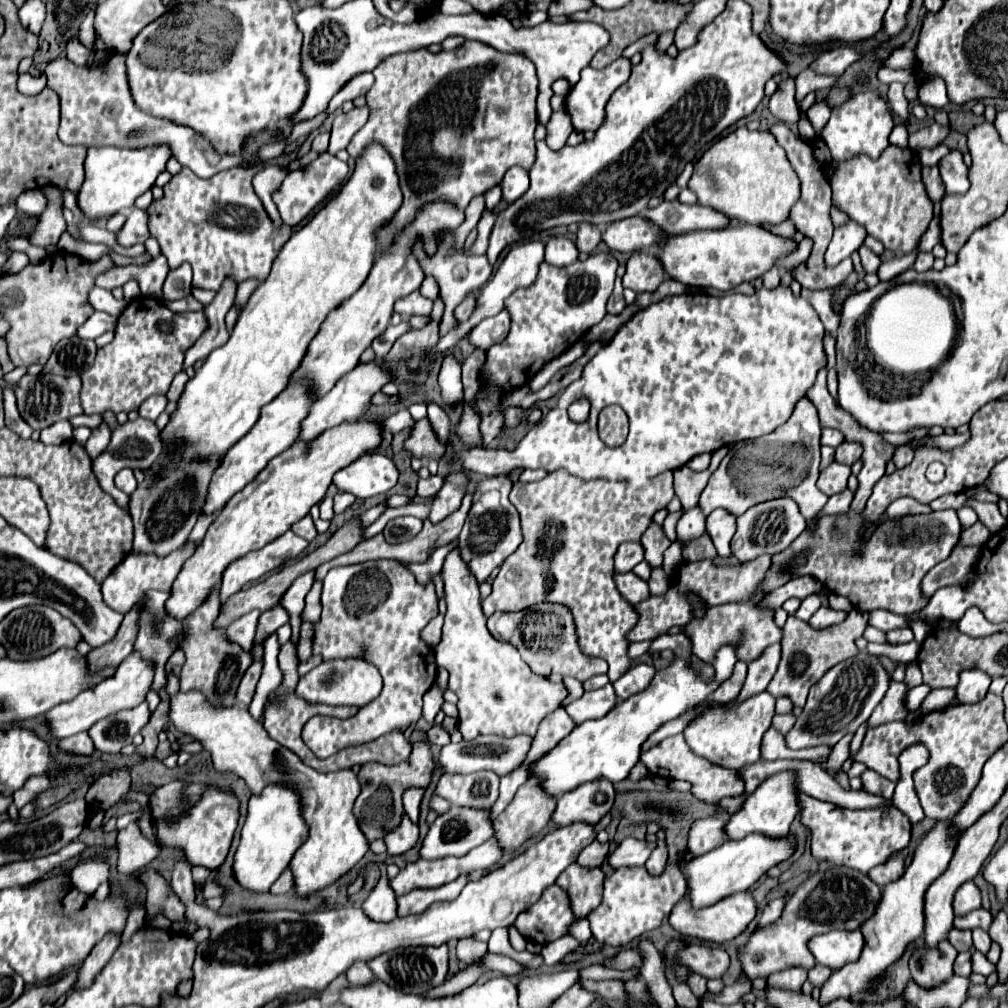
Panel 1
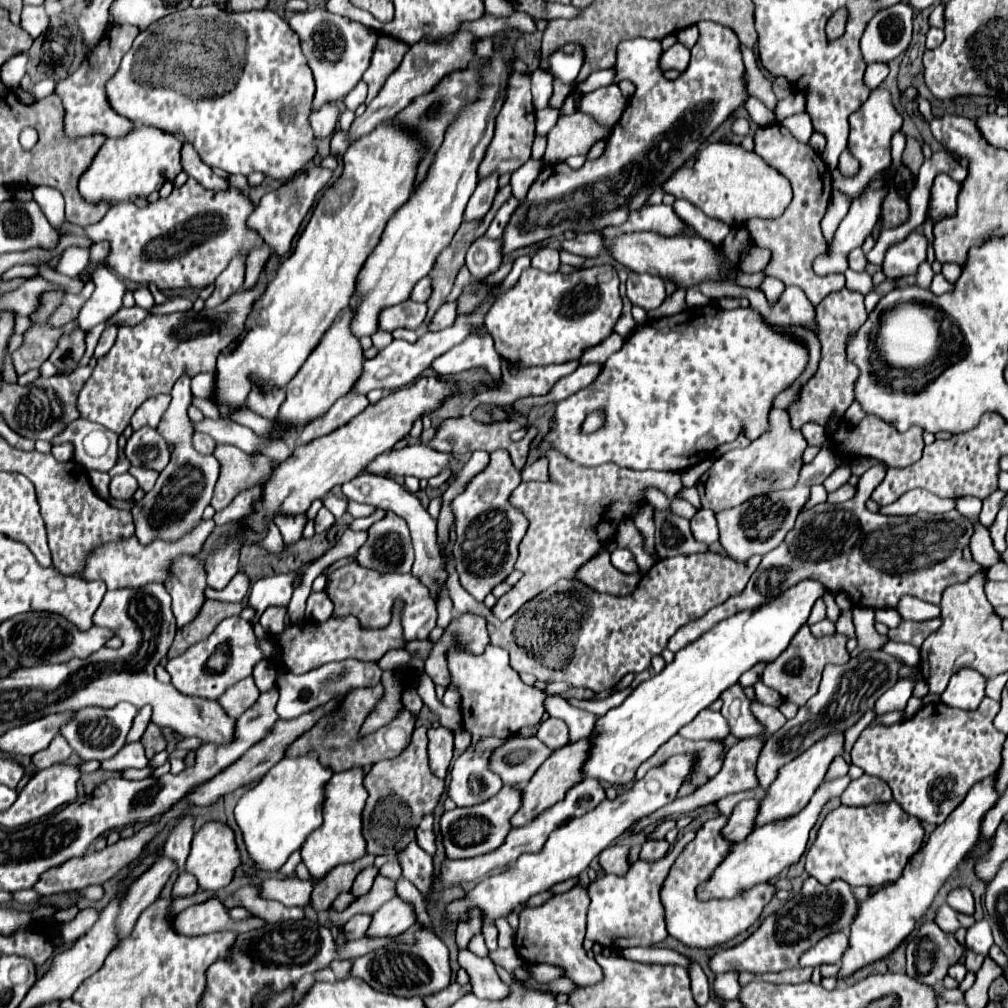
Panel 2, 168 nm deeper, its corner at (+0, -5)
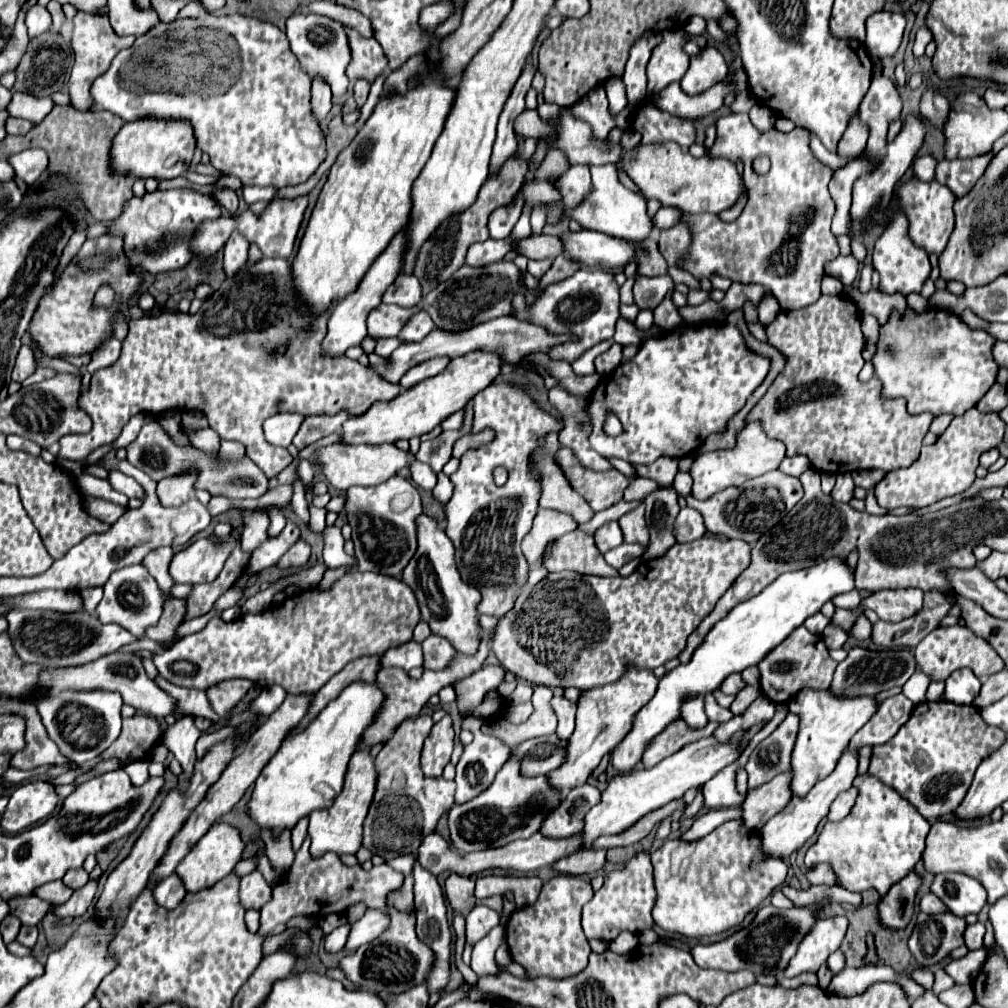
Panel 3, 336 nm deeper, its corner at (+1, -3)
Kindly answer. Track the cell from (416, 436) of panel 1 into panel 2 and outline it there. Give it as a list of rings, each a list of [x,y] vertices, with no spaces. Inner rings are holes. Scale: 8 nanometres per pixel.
[[[459,417],[459,419],[447,419],[443,421],[441,427],[437,427],[437,435],[429,441],[429,445],[437,451],[443,451],[443,453],[449,453],[449,455],[469,455],[473,451],[487,451],[487,453],[493,453],[497,449],[505,449],[509,451],[511,459],[513,459],[513,465],[517,467],[517,471],[523,469],[525,461],[527,461],[527,455],[529,455],[529,445],[531,441],[537,437],[539,429],[537,427],[531,427],[531,425],[521,425],[517,421],[493,421],[493,423],[481,423],[473,417]],[[519,429],[527,429],[525,437],[521,441],[511,441],[511,433],[513,431],[519,431]]]

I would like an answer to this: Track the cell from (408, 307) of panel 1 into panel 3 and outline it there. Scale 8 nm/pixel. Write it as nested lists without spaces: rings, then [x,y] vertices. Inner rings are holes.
[[[380,303],[368,315],[368,321],[366,321],[368,323],[368,335],[374,339],[396,337],[400,327],[404,327],[404,323],[408,323],[410,315],[414,315],[420,309],[422,309],[422,305],[414,305],[414,307],[404,309],[404,307]]]

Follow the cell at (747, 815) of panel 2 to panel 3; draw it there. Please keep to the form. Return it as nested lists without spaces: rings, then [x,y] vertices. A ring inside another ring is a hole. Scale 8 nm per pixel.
[[[782,773],[776,775],[770,783],[764,783],[746,793],[746,799],[740,805],[744,827],[748,827],[750,831],[758,831],[768,819],[772,819],[780,809],[784,809],[784,805],[792,797],[788,781],[790,773]]]

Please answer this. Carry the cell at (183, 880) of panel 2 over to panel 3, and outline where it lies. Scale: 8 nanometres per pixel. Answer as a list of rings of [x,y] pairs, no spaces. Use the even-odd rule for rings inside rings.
[[[172,873],[168,879],[164,879],[162,883],[158,883],[154,889],[154,899],[162,905],[162,907],[168,907],[168,909],[174,909],[186,895],[186,887],[182,883],[182,879],[178,879],[176,873]]]

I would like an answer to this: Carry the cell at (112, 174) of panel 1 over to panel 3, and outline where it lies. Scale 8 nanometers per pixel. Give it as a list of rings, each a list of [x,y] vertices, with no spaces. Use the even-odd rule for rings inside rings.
[[[140,119],[126,123],[110,147],[110,171],[112,175],[130,175],[134,179],[172,179],[182,175],[194,155],[194,133],[188,121],[158,121],[158,119]]]

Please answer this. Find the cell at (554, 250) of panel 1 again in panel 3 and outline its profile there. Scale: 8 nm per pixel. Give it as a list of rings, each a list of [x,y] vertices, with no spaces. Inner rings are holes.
[[[532,259],[532,261],[528,261],[528,273],[534,277],[542,277],[550,269],[550,263],[552,261],[548,261],[548,259],[542,259],[542,261]]]

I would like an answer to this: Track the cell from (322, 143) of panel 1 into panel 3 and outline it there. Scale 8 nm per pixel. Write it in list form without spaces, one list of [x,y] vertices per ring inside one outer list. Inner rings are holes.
[[[314,79],[312,81],[312,113],[322,123],[332,109],[332,91],[326,81]]]

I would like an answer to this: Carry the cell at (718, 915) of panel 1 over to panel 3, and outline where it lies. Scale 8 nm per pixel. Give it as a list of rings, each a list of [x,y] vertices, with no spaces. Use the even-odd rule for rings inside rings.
[[[734,819],[692,843],[666,839],[662,847],[652,853],[652,865],[658,893],[652,917],[664,931],[680,933],[684,937],[720,935],[734,925],[740,925],[744,917],[772,893],[774,887],[784,883],[788,873],[784,861],[762,859],[760,833],[748,831],[742,821]],[[732,879],[746,881],[748,893],[744,897],[732,895]]]

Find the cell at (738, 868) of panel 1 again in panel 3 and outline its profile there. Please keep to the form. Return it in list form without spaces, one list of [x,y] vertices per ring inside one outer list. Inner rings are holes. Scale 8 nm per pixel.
[[[844,751],[836,769],[822,781],[818,781],[804,799],[792,797],[790,803],[776,815],[772,817],[764,827],[762,827],[762,837],[760,837],[760,853],[768,859],[768,857],[776,857],[776,859],[784,859],[790,857],[794,851],[798,851],[816,831],[818,823],[822,821],[822,817],[828,815],[828,807],[830,803],[836,799],[838,793],[846,791],[852,787],[852,781],[856,777],[856,767],[858,767],[858,757],[852,751]]]

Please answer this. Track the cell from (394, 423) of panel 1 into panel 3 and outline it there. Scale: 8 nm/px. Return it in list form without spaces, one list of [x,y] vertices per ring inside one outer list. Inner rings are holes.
[[[464,409],[453,413],[446,418],[441,424],[443,430],[458,430],[463,424]]]

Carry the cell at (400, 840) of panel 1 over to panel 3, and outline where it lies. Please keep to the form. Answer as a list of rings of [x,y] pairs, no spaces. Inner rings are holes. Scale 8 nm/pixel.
[[[416,861],[412,867],[412,877],[414,877],[414,903],[416,903],[416,933],[420,935],[420,939],[434,951],[436,961],[434,961],[434,969],[428,975],[428,987],[430,987],[430,1007],[440,999],[438,989],[444,989],[448,983],[448,961],[450,961],[450,941],[452,941],[452,933],[448,929],[448,917],[446,917],[446,899],[444,899],[444,891],[436,879],[436,875],[432,875],[428,869],[420,867],[420,863]]]

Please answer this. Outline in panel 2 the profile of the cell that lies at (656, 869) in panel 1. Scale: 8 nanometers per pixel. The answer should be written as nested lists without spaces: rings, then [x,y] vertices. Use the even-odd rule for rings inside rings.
[[[649,839],[641,847],[641,859],[655,861],[655,859],[661,859],[667,851],[669,851],[669,843],[665,839]]]

